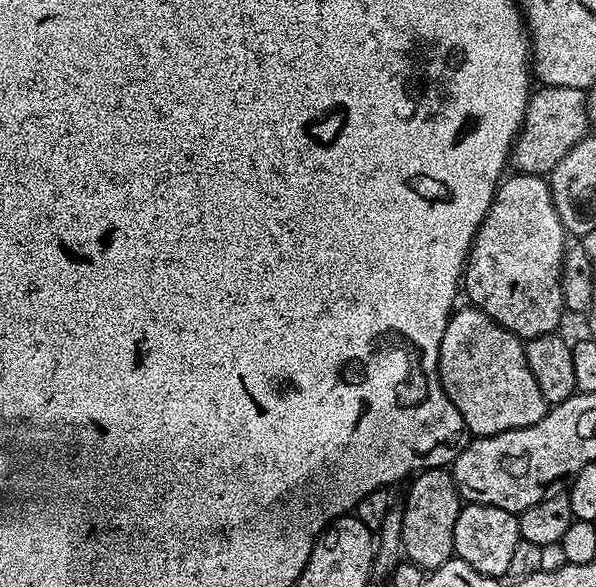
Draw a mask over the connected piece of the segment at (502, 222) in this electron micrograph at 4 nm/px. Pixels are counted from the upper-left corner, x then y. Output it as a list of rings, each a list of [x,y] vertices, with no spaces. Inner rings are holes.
[[[523,174],[510,176],[501,179],[486,218],[472,240],[472,250],[468,253],[462,277],[462,292],[468,295],[467,303],[471,307],[486,313],[494,322],[527,342],[542,334],[556,332],[560,319],[566,316],[562,290],[566,233],[552,201],[552,190],[547,179]]]

